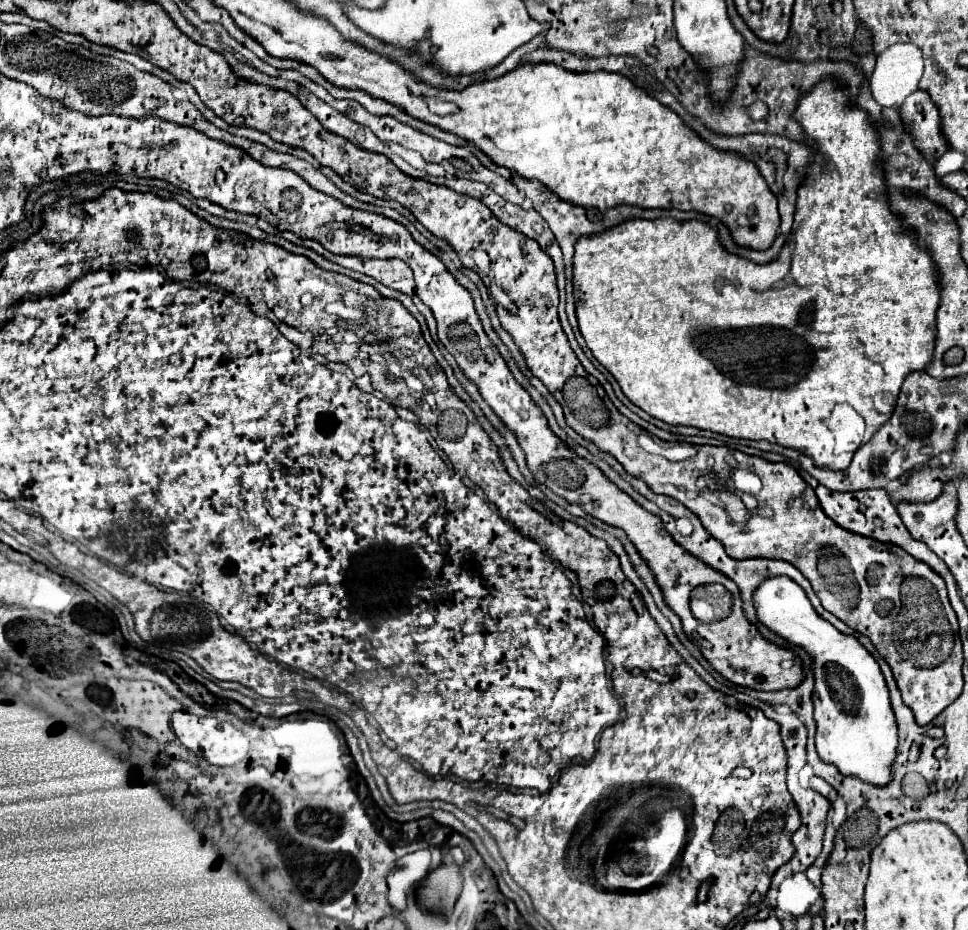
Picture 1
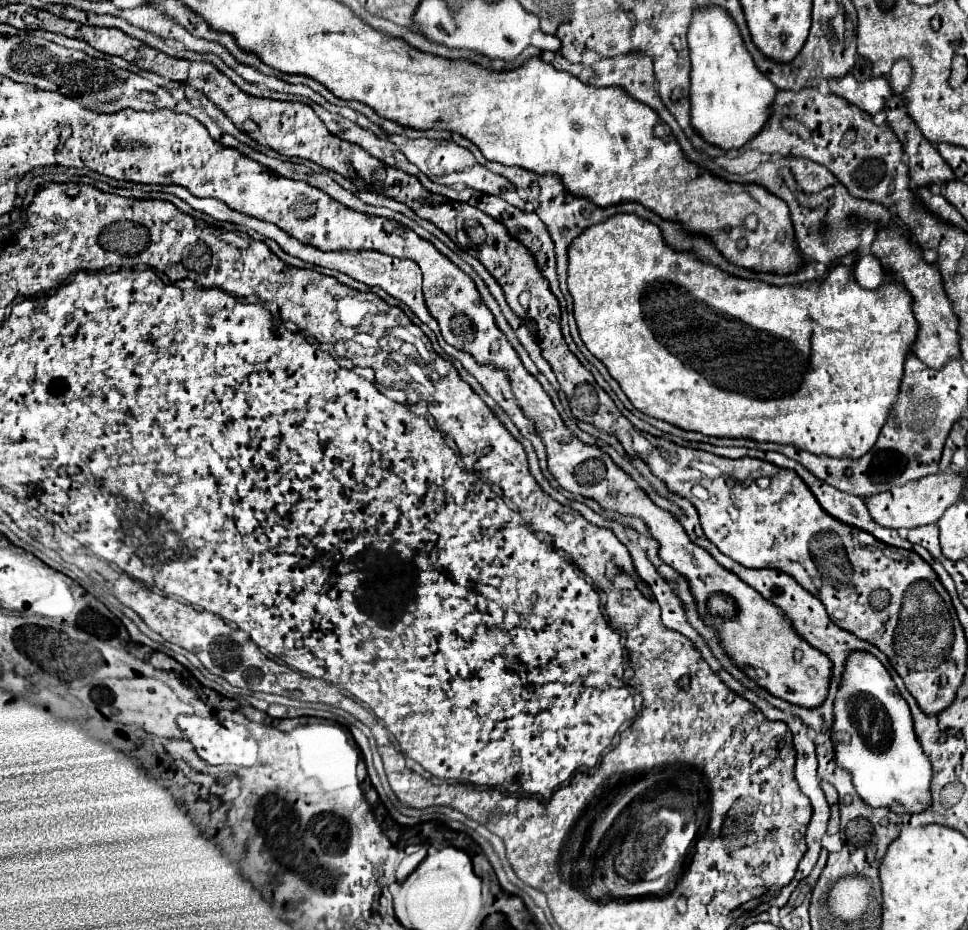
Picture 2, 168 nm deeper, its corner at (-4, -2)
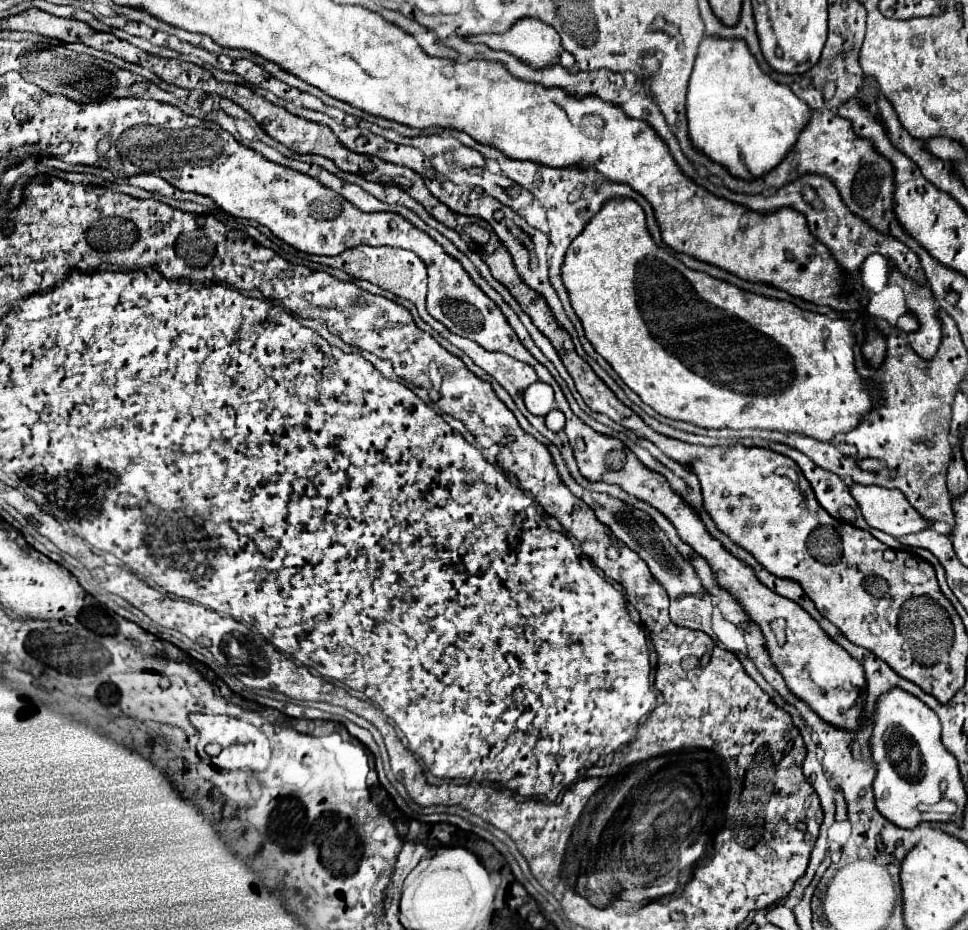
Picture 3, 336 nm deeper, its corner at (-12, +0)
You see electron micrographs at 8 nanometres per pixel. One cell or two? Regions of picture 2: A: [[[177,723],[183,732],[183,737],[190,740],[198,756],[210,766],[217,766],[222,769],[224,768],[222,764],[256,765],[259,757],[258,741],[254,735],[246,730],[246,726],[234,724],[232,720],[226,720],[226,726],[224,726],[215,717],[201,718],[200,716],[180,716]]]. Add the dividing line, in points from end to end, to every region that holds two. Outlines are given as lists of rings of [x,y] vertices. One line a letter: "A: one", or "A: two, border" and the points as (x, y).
A: one

